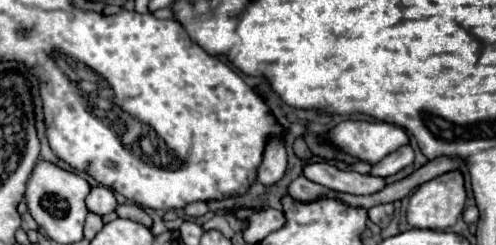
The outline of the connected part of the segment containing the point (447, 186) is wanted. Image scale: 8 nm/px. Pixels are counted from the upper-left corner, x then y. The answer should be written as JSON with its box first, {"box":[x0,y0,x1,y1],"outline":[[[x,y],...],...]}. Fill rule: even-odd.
{"box":[406,171,466,229],"outline":[[[460,171],[444,173],[436,179],[430,179],[418,187],[418,191],[410,197],[408,209],[406,209],[406,221],[416,229],[448,229],[456,223],[456,219],[462,215],[466,203],[466,191],[464,191],[464,179]]]}

